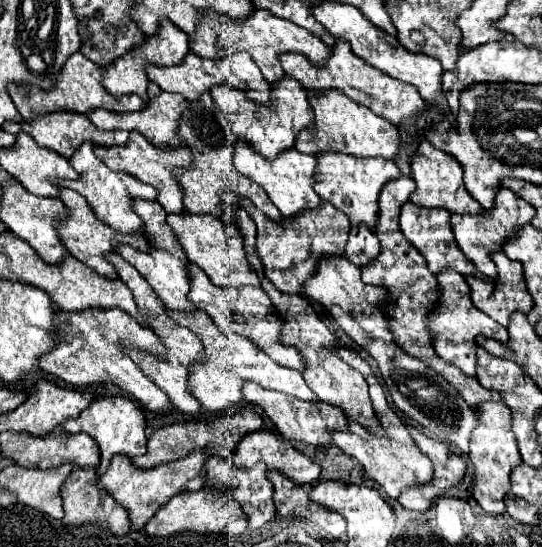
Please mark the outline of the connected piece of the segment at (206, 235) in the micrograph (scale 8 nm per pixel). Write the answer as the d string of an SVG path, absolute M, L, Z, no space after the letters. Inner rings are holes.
M184 213L184 215L168 215L168 225L172 227L172 231L176 233L186 257L190 263L198 265L214 285L222 285L222 287L230 287L230 289L242 289L242 287L256 287L260 289L260 279L256 275L256 271L252 269L244 249L242 251L230 251L228 239L232 235L236 235L236 227L232 227L232 231L228 233L226 225L216 219L216 217L194 217L192 213Z

